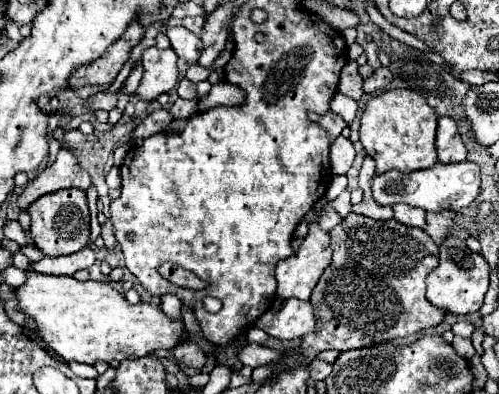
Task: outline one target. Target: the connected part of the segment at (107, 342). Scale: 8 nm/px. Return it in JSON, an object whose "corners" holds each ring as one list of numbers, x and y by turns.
{"corners":[[36,271,28,273,28,281,16,291,20,309,26,317,32,317,38,325,38,337,46,343,50,351,54,351,64,361,80,361,94,365,96,361,124,361,124,359,140,359,148,357,158,349,174,349,182,343,182,333,186,331,182,319,170,319,156,303,140,301,130,305,126,297,112,287,108,281,76,281,74,277,56,277,56,275,40,275]]}

